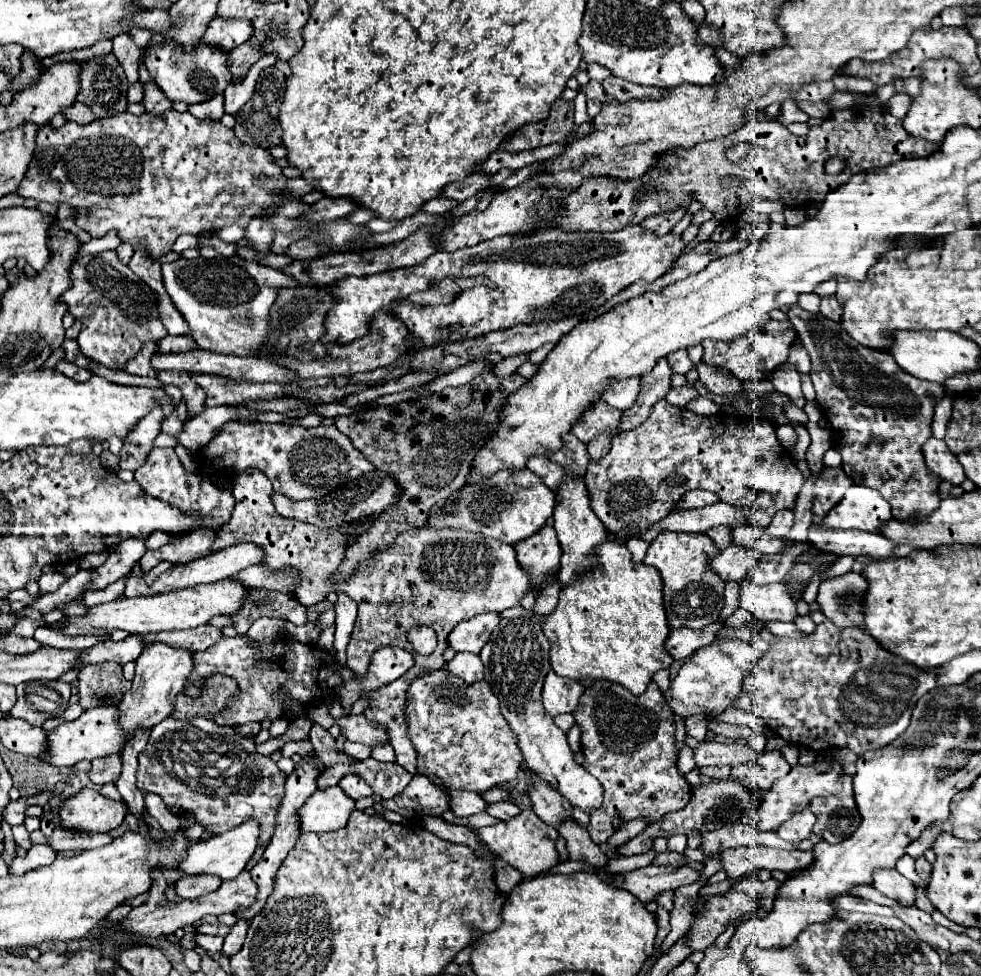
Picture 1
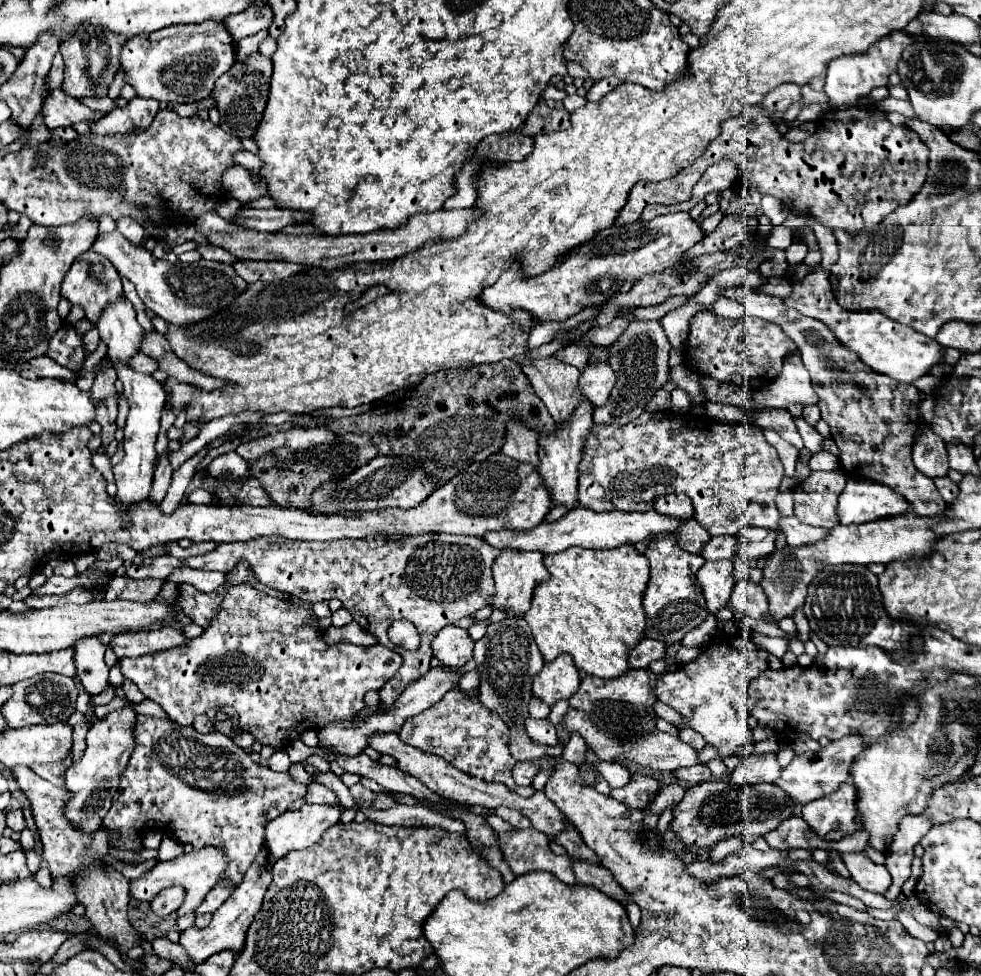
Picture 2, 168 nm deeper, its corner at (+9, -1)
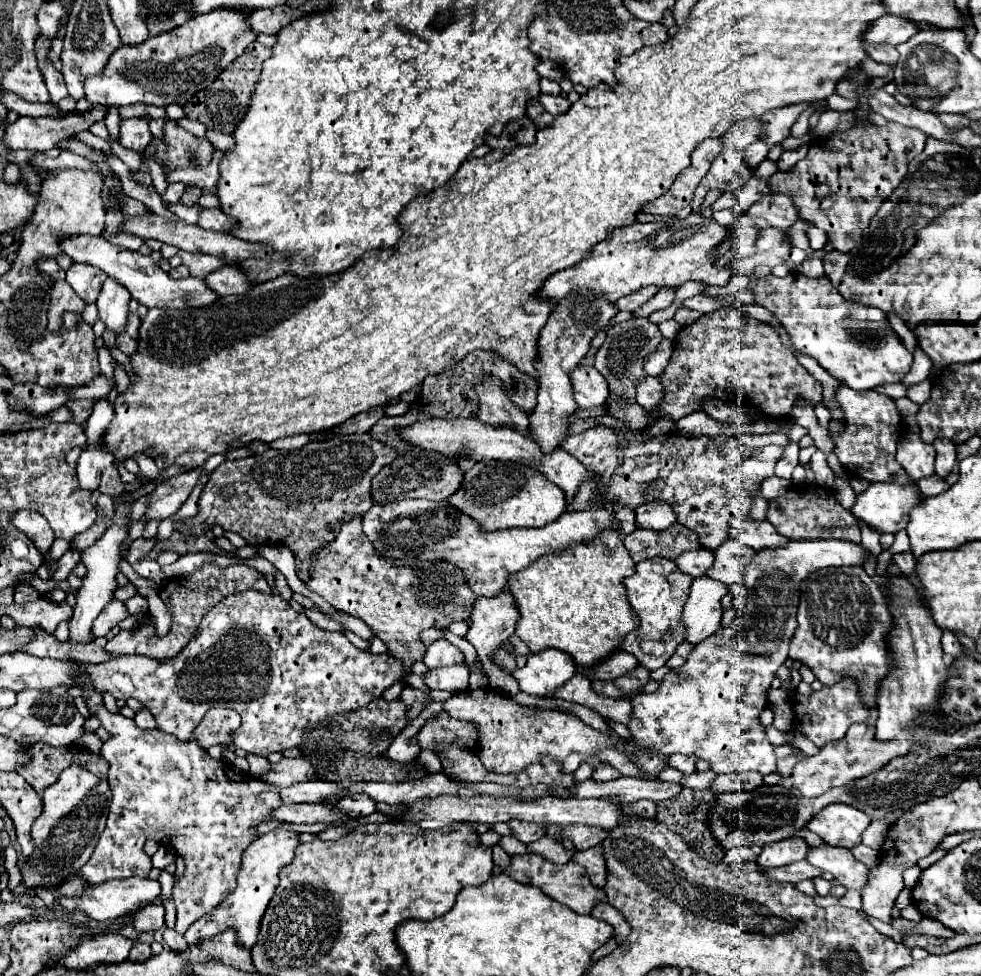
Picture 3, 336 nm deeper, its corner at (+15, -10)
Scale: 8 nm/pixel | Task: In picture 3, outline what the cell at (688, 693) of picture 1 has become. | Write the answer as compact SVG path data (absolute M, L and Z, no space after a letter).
M820 539L820 541L808 541L808 543L788 543L788 547L772 547L768 551L758 551L756 553L756 559L752 559L752 563L748 565L748 571L744 571L744 585L748 587L748 611L740 617L734 619L734 623L728 627L728 629L718 629L712 637L700 641L694 651L690 653L686 665L678 667L678 669L672 669L664 679L662 679L662 685L656 693L640 693L632 699L632 705L634 705L634 711L632 711L632 721L628 723L630 731L632 731L632 739L636 739L638 743L652 743L654 747L660 747L660 751L664 751L664 755L672 755L672 753L684 753L684 755L696 755L698 759L704 759L710 763L710 767L716 771L716 773L738 773L738 771L750 771L750 769L756 769L760 771L762 775L766 773L772 773L776 769L776 755L774 755L774 749L772 745L768 743L766 735L764 735L764 725L758 721L758 715L766 709L766 689L770 687L772 683L772 677L774 677L774 671L788 659L788 643L796 631L796 611L798 611L798 587L800 583L814 571L818 569L826 569L826 567L844 567L844 565L864 565L864 561L870 557L870 551L862 545L862 543L850 543L850 541L844 541L844 539Z

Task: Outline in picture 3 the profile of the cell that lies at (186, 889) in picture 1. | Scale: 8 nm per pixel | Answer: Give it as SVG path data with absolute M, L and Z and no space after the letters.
M150 903L134 913L134 927L138 931L156 931L164 927L164 907L160 903Z

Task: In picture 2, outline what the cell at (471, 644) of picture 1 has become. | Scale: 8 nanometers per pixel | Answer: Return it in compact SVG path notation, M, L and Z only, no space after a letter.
M446 626L434 638L432 650L442 664L458 668L458 666L464 666L468 660L472 660L474 640L468 636L464 628Z

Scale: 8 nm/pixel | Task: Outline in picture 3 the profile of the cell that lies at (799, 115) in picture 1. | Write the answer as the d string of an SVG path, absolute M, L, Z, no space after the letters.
M786 105L786 107L764 113L766 129L760 137L770 145L782 143L790 135L790 127L794 125L800 113L802 113L802 105Z

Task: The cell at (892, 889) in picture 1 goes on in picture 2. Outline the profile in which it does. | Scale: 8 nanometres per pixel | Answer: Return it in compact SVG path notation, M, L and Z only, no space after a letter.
M844 852L840 854L842 862L846 864L850 878L864 890L884 894L890 886L890 874L882 864L874 864L864 852Z

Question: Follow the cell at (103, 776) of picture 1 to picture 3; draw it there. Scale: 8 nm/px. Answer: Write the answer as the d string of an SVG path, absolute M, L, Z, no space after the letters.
M72 765L68 769L62 771L62 775L58 777L58 781L54 785L50 785L44 793L42 793L42 801L44 801L44 811L42 815L36 819L36 823L32 825L32 839L34 839L34 855L32 859L28 859L24 863L24 867L20 869L22 877L24 877L24 885L26 887L56 887L56 883L60 883L60 879L64 879L64 875L72 875L78 873L80 867L90 859L92 855L92 847L96 845L96 839L100 837L100 831L104 831L104 819L108 815L108 803L112 799L112 791L110 785L92 775L84 765Z

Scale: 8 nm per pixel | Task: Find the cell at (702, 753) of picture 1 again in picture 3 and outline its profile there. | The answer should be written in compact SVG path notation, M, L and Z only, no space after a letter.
M490 687L452 695L444 703L444 711L448 711L456 719L470 721L480 727L482 745L478 757L484 763L484 767L494 773L520 773L524 767L532 765L540 757L552 757L554 761L562 763L568 755L580 753L584 759L592 759L608 749L628 755L628 759L638 765L644 779L658 779L660 773L668 767L668 757L658 753L654 747L644 747L632 739L622 739L622 737L614 739L586 725L574 713L544 711L538 707L518 705L512 699L500 695L500 691Z

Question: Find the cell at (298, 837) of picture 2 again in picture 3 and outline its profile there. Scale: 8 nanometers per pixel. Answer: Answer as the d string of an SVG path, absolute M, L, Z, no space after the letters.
M274 829L270 833L260 835L256 841L252 841L244 849L242 869L238 873L238 887L234 889L234 893L230 893L224 899L224 903L220 903L220 907L216 907L210 915L204 915L204 919L198 919L196 923L192 923L188 927L188 931L184 933L184 939L192 945L192 943L198 943L200 939L216 935L220 931L236 929L238 931L238 943L242 947L250 949L252 943L256 943L260 919L262 919L262 915L264 915L264 911L268 907L272 891L276 889L278 873L280 873L280 869L284 865L292 863L298 845L300 845L298 833L296 831L288 831L288 829Z

